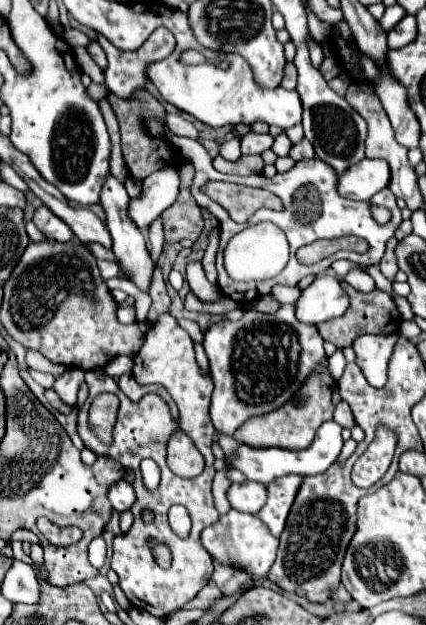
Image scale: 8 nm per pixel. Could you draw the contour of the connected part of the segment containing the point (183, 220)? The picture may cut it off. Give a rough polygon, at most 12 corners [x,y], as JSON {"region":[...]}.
{"region":[[182,165],[178,201],[162,213],[170,243],[196,241],[202,211],[190,195],[194,167]]}

